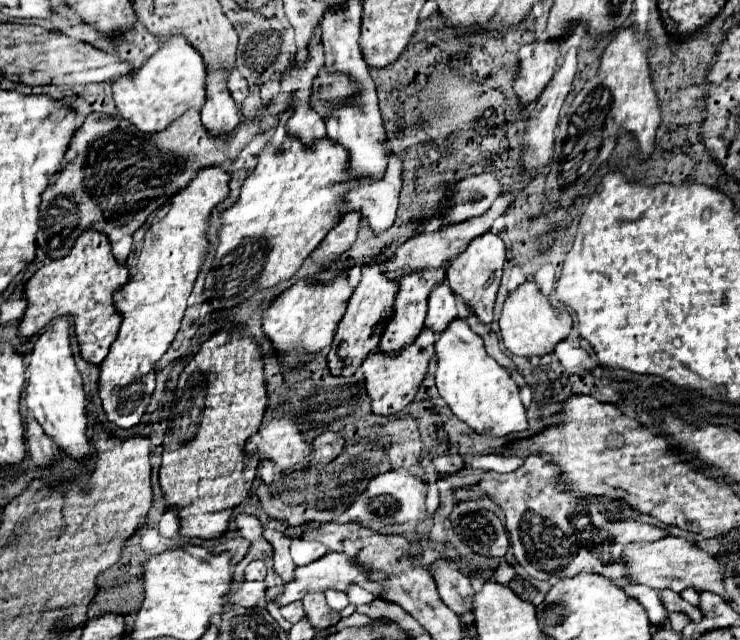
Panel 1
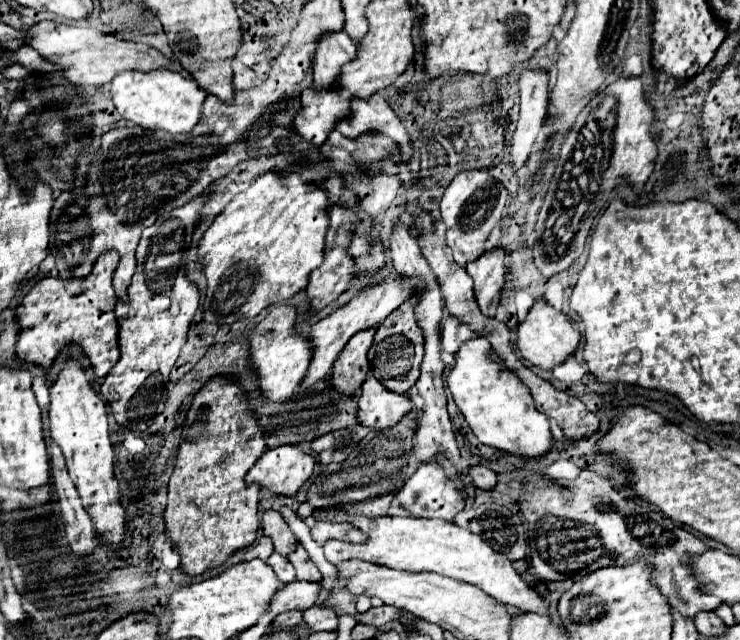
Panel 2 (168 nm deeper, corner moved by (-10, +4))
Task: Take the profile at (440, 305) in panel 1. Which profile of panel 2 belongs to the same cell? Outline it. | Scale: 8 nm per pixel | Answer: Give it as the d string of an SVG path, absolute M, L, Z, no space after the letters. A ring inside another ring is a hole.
M451 316L443 320L441 344L443 344L443 350L445 350L445 352L457 354L457 350L459 350L467 340L471 340L473 336L475 336L475 334L471 332L471 328L467 328L467 324L459 324L459 320L451 320Z

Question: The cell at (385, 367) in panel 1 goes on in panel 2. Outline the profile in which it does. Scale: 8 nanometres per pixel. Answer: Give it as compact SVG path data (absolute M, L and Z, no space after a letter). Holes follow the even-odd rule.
M373 374L367 376L361 388L363 390L357 406L359 408L357 422L361 426L373 428L373 430L391 428L413 408L409 394L399 396L395 392L389 392L379 380L373 378Z

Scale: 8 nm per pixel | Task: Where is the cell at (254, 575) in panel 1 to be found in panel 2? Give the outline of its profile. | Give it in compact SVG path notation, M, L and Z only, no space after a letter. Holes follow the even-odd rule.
M273 554L269 560L267 560L267 564L275 570L275 574L277 574L277 578L281 580L281 582L285 582L285 584L289 584L289 582L295 582L297 578L295 578L295 568L293 568L293 564L285 558L285 556L281 556L281 554Z

